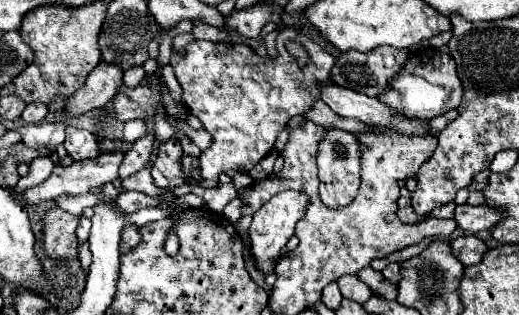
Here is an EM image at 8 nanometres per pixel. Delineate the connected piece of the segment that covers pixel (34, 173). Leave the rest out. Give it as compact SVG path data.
M38 157L38 159L34 159L30 163L28 175L22 177L16 187L20 187L20 191L22 191L26 187L34 187L36 183L42 183L42 179L46 179L52 173L52 167L54 167L54 163L50 161L50 157Z

